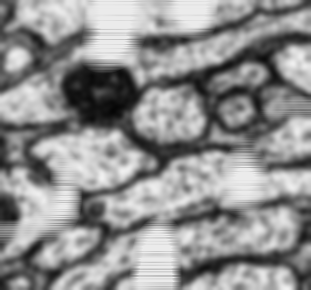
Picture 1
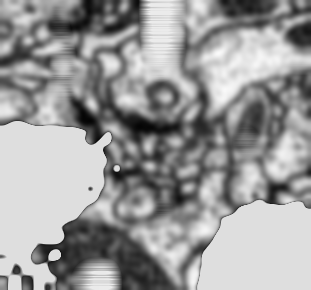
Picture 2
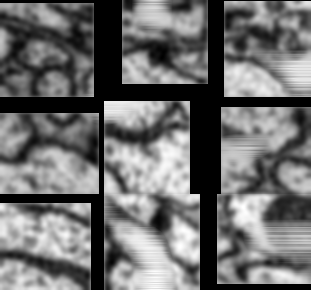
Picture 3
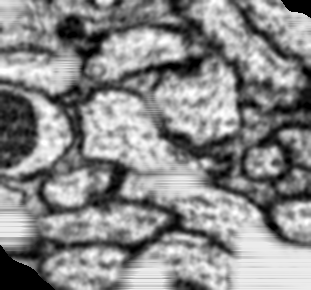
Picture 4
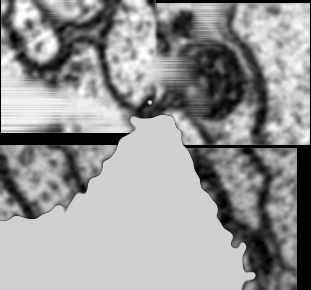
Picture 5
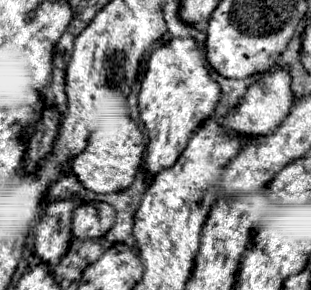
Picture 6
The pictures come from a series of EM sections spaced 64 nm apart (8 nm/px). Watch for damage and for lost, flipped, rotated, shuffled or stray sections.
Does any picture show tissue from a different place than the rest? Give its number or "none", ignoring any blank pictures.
2

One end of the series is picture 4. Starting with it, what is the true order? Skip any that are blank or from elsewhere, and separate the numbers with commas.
4, 3, 6, 1, 5

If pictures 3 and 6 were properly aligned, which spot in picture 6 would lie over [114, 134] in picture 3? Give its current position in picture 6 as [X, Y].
[137, 171]

